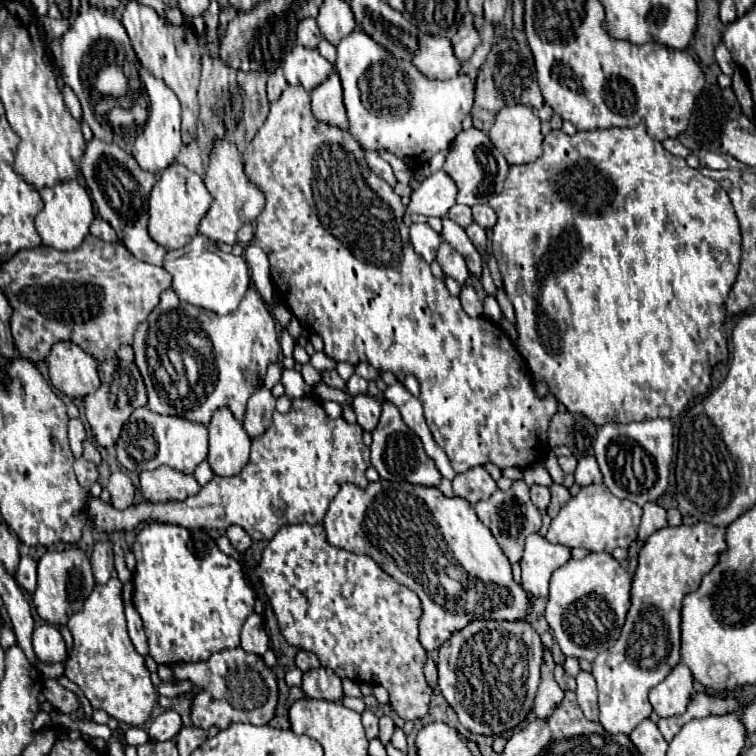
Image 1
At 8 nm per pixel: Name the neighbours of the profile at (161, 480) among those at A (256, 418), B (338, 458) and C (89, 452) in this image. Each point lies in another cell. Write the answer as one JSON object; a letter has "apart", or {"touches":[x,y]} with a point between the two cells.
{"A":"apart","B":{"touches":[175,500]},"C":"apart"}

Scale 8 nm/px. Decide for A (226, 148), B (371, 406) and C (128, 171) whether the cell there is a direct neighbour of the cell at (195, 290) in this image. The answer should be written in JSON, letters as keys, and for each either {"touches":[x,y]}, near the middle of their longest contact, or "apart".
{"A":{"touches":[208,239]},"B":"apart","C":{"touches":[164,257]}}

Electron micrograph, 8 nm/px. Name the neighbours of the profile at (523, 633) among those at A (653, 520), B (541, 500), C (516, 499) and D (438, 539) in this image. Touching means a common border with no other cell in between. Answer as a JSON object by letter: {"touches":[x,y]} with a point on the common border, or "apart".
{"A":"apart","B":"apart","C":"apart","D":{"touches":[479,619]}}

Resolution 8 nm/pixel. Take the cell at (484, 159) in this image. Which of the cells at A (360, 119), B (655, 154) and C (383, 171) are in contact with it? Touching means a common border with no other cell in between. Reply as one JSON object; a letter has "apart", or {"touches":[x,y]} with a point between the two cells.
{"A":{"touches":[454,137]},"B":{"touches":[502,186]},"C":"apart"}

